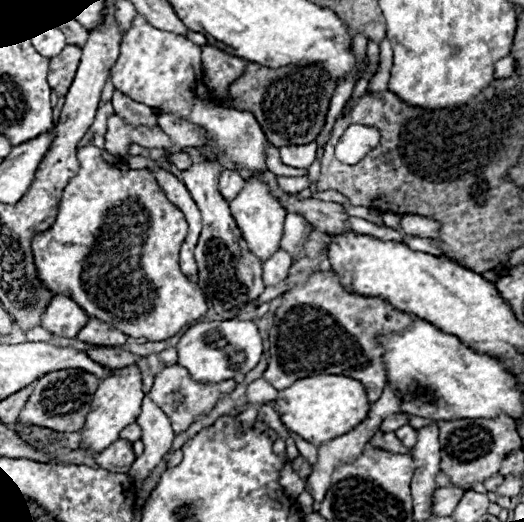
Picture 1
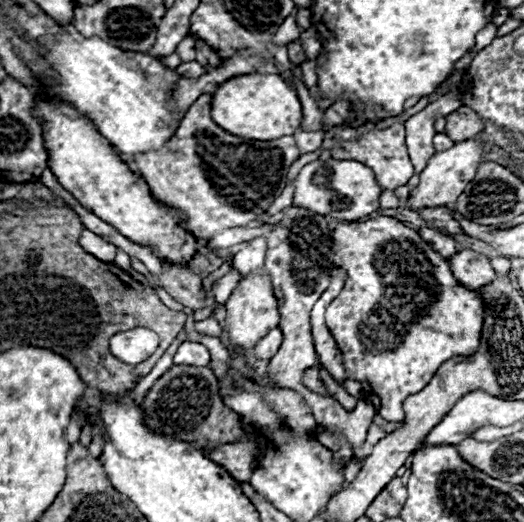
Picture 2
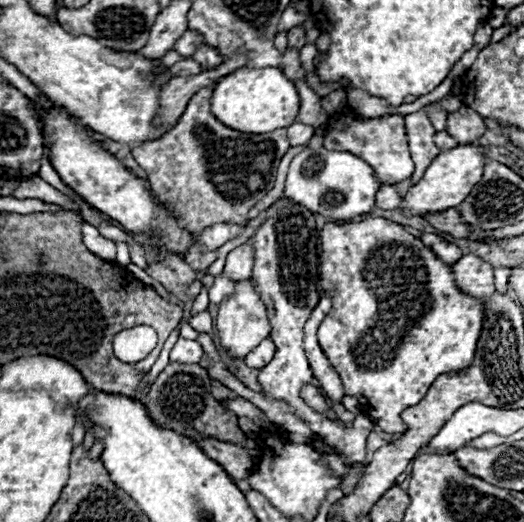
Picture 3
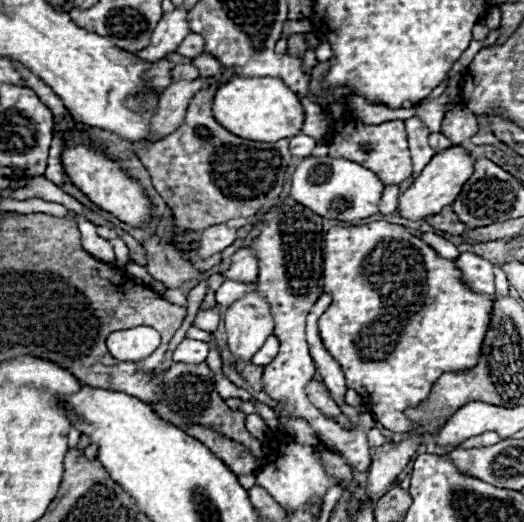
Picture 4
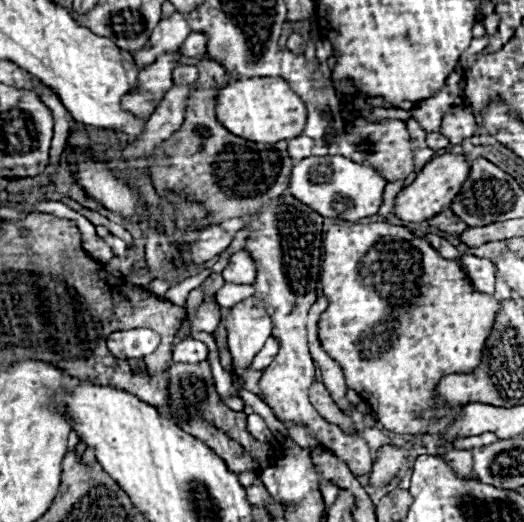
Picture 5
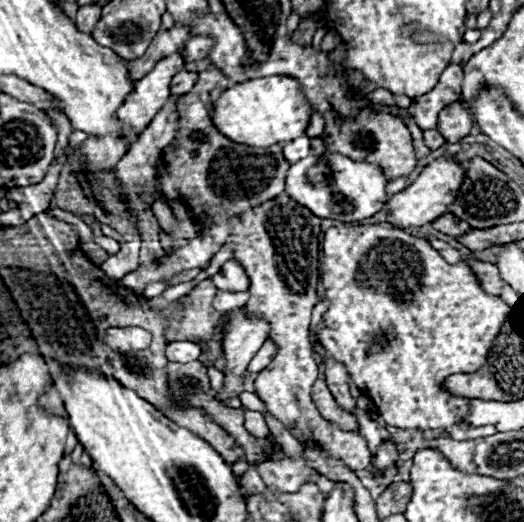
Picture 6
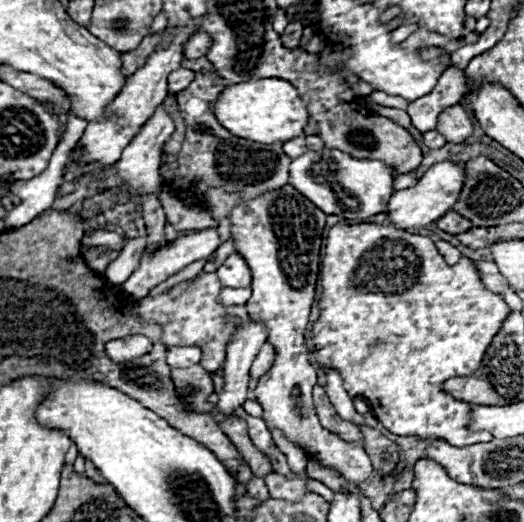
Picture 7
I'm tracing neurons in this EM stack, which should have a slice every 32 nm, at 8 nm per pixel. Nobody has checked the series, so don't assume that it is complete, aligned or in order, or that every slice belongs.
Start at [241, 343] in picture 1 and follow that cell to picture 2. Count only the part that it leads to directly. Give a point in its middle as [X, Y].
[347, 190]

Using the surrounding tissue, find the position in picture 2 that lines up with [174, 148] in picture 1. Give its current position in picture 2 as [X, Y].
[311, 391]

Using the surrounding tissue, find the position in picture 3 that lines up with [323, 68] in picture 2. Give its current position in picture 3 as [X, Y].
[320, 58]

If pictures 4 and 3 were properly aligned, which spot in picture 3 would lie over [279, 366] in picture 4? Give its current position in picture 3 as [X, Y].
[274, 372]

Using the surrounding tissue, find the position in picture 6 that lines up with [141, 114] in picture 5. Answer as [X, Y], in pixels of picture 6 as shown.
[138, 123]

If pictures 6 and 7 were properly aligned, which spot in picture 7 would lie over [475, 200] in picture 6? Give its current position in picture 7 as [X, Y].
[479, 199]

